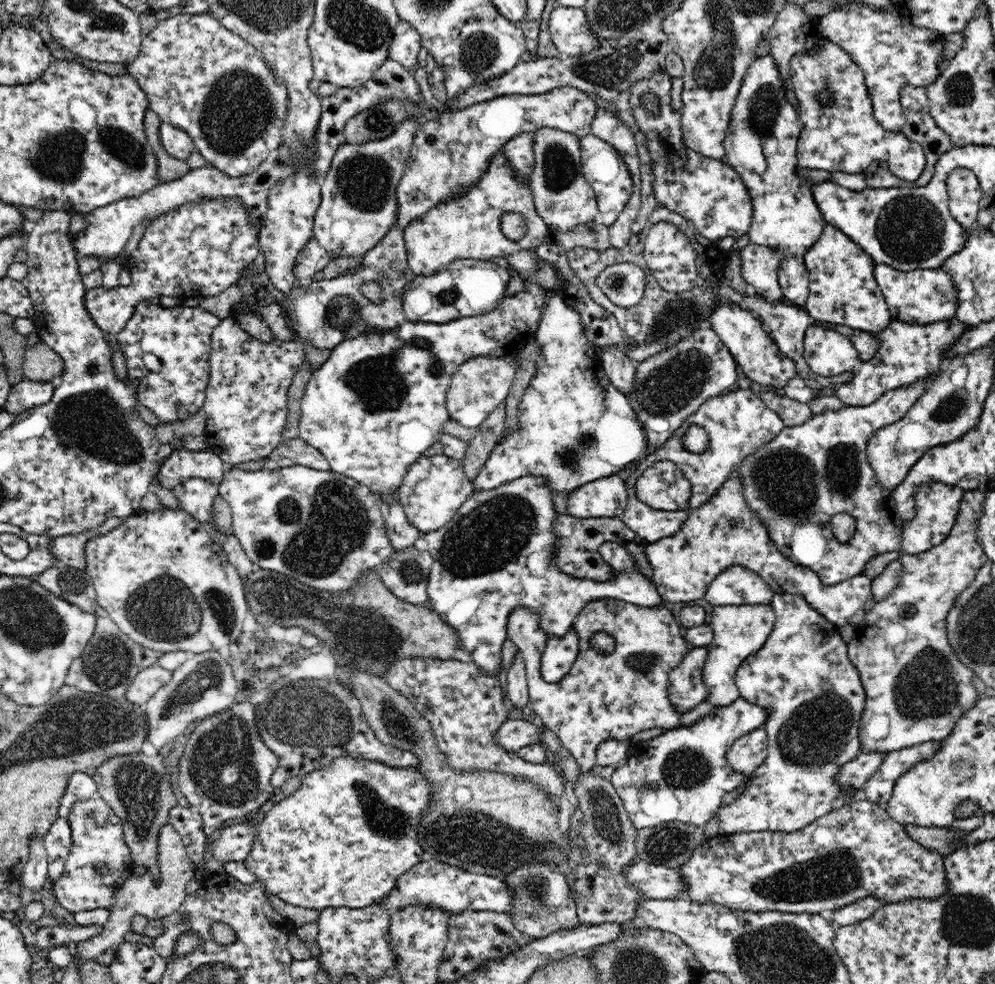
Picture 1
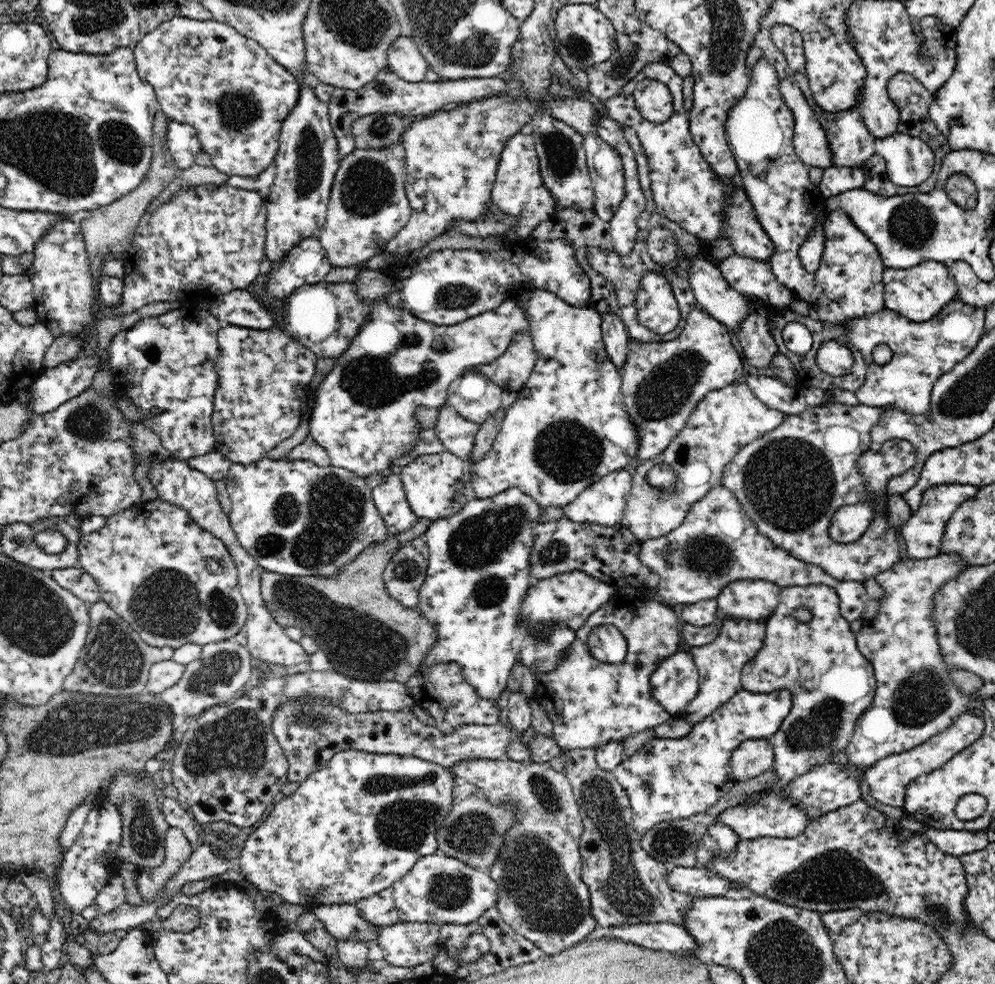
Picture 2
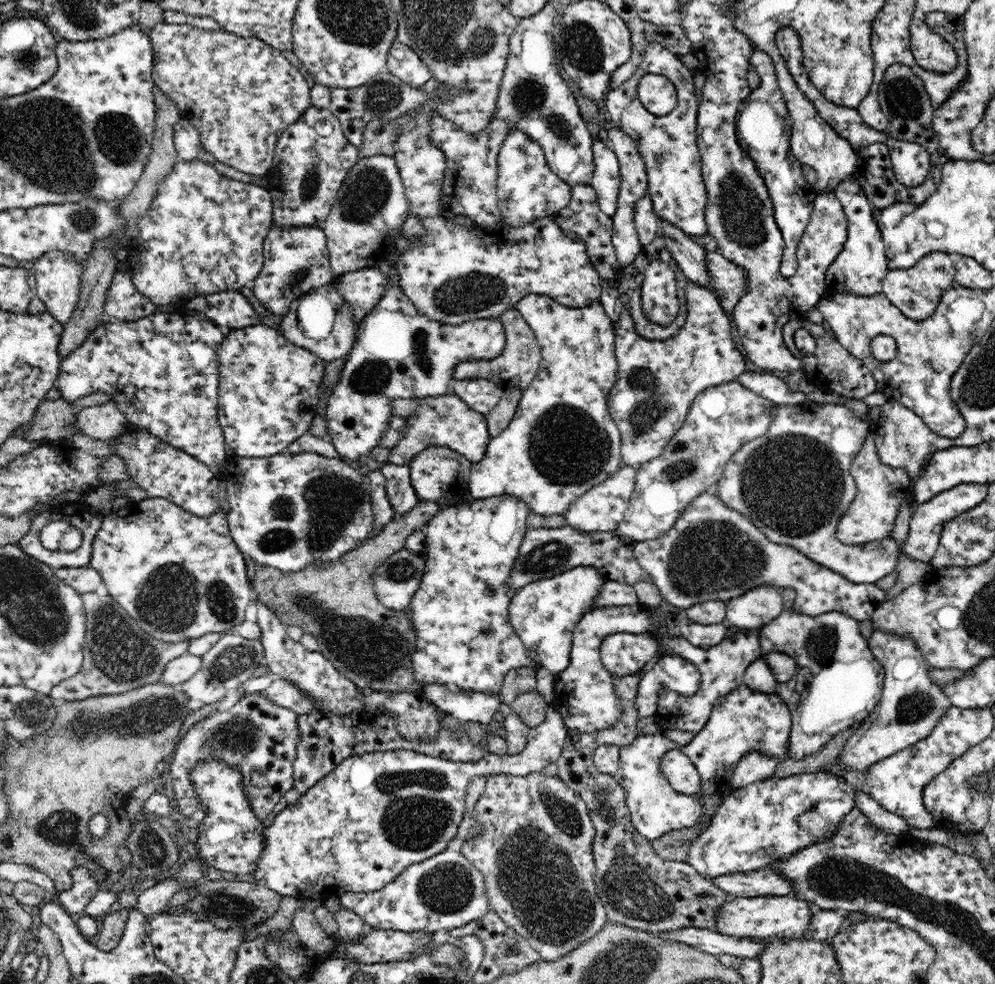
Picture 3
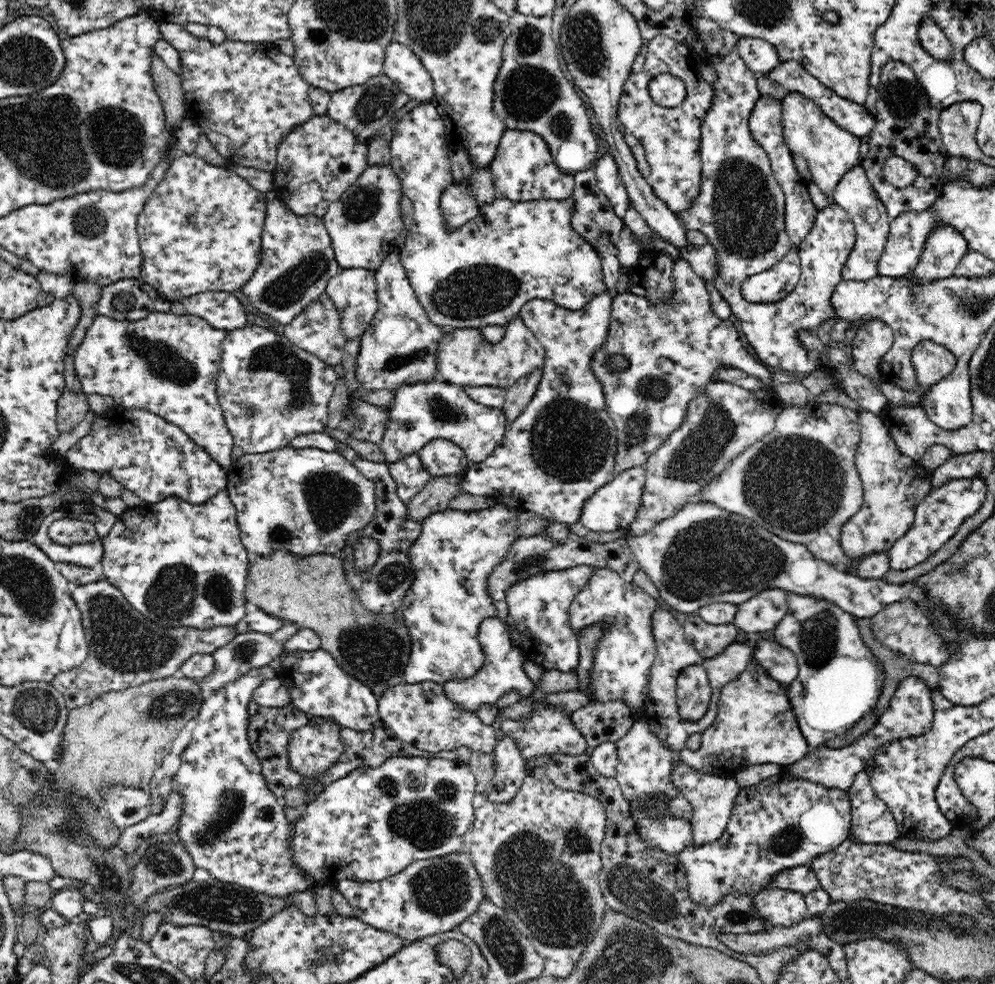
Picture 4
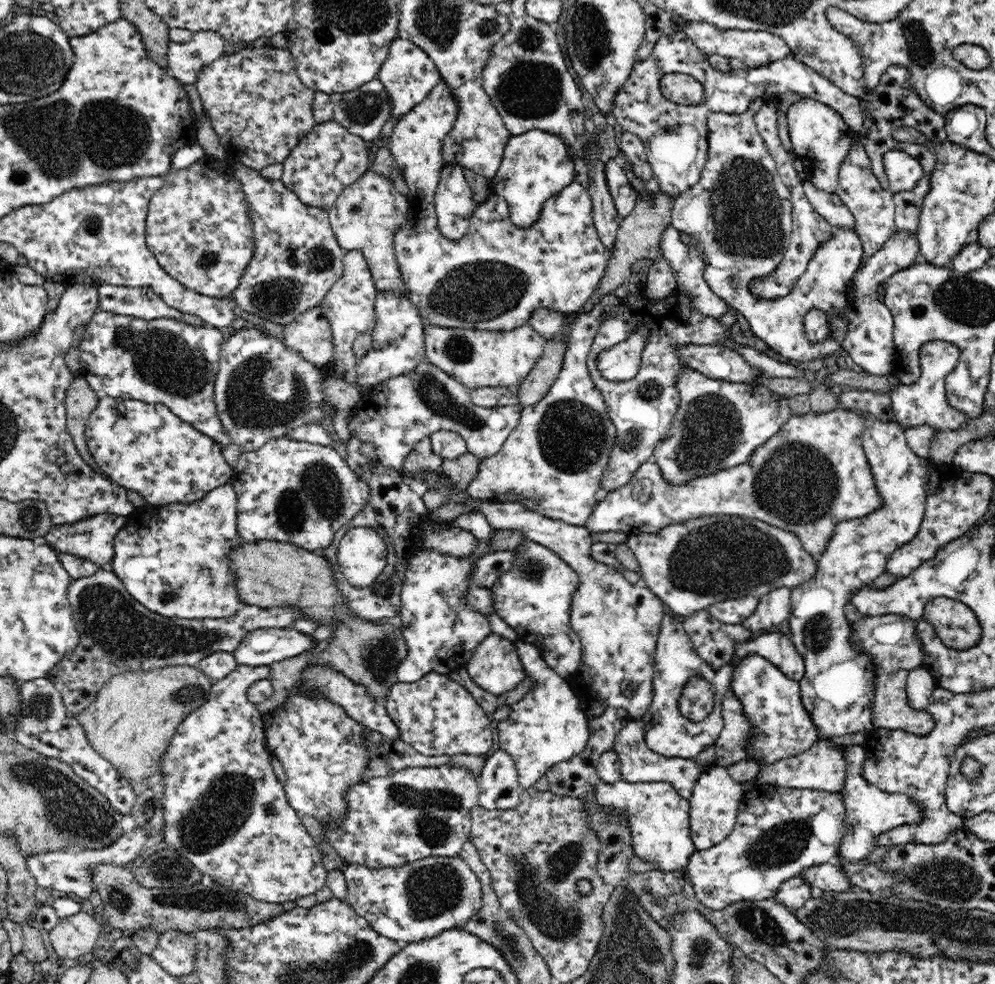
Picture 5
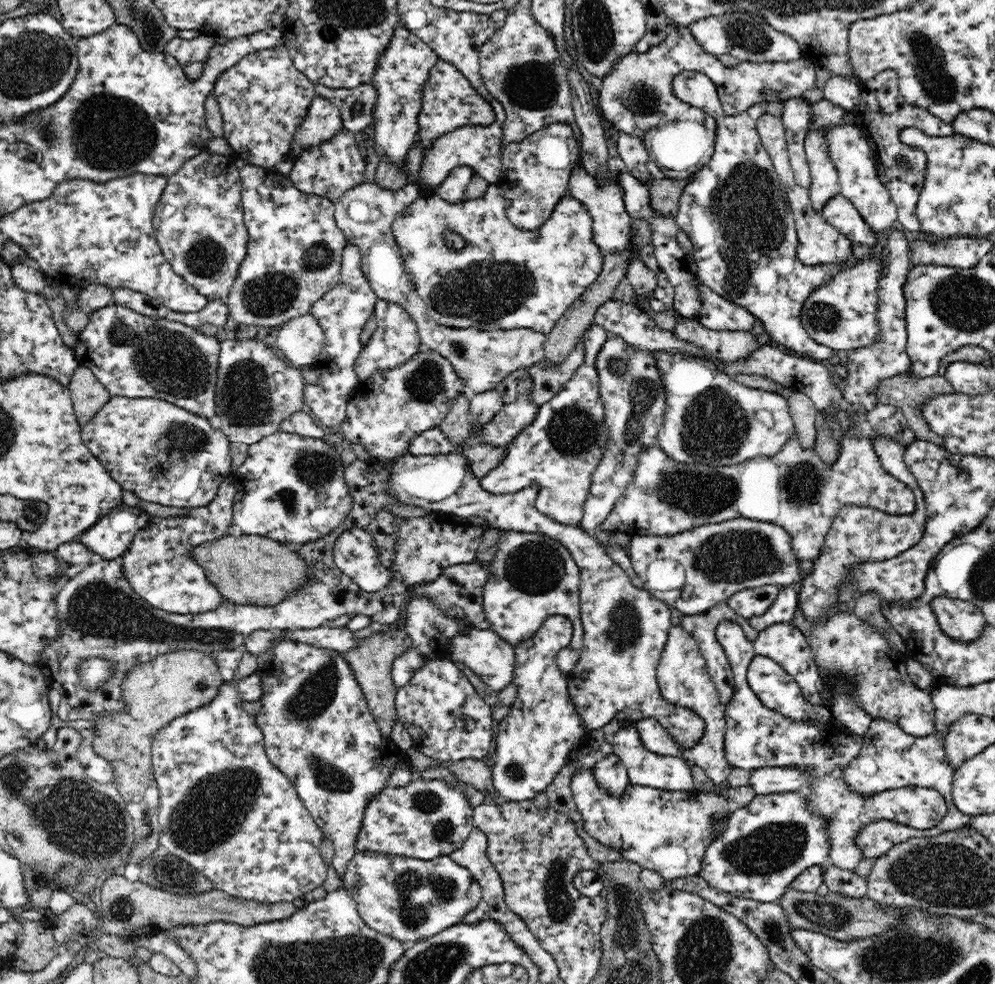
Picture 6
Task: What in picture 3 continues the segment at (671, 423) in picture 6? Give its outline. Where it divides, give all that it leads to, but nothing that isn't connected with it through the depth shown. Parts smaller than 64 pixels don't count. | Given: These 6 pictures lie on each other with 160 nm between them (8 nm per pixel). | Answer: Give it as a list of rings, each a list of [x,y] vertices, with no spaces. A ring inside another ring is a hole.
[[[736,381],[700,392],[689,409],[684,425],[676,431],[660,456],[636,467],[634,490],[627,506],[626,516],[617,530],[635,542],[654,540],[671,530],[688,504],[703,492],[712,491],[723,475],[728,460],[731,460],[744,444],[764,436],[775,418],[776,410],[774,403],[756,395]]]

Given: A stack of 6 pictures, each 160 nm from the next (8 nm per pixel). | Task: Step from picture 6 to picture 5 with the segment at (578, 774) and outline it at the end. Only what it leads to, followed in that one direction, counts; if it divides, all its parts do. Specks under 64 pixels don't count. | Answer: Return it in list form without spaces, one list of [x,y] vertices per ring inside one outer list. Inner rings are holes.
[[[622,779],[608,784],[603,781],[594,788],[594,800],[600,810],[616,809],[626,815],[630,827],[633,855],[642,861],[656,863],[661,872],[686,871],[690,855],[697,851],[691,837],[689,801],[680,796],[670,783],[634,783]]]

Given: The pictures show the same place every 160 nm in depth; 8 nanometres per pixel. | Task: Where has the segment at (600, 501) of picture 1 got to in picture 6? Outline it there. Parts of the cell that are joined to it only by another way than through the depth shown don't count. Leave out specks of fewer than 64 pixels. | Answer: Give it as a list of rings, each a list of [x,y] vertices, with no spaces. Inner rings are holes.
[[[845,430],[844,444],[832,465],[824,464],[816,450],[805,450],[797,434],[789,438],[776,456],[719,467],[676,463],[656,444],[639,455],[632,482],[614,502],[615,507],[600,524],[599,531],[625,532],[632,537],[662,536],[707,523],[746,518],[784,528],[792,538],[794,555],[808,566],[820,554],[842,506],[868,506],[891,515],[915,511],[915,494],[882,468],[872,439],[851,438]]]

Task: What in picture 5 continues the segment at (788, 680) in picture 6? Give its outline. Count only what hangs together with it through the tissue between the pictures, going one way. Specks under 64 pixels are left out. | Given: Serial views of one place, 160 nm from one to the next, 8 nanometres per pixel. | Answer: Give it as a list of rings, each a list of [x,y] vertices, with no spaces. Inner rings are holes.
[[[754,653],[734,666],[731,691],[742,703],[742,712],[751,722],[753,735],[747,752],[759,765],[806,752],[820,738],[812,719],[801,701],[799,681],[790,680],[776,665]]]

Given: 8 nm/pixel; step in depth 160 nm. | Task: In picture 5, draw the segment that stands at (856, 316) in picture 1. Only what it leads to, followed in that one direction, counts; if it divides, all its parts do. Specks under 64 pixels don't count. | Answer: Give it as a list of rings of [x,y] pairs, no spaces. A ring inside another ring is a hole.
[[[858,139],[853,142],[846,160],[840,166],[836,193],[852,213],[855,231],[863,246],[863,257],[859,264],[859,267],[862,267],[872,254],[882,248],[882,245],[897,231],[897,228],[895,227],[895,202],[892,198],[894,192],[882,189],[880,182],[872,172],[871,160],[866,154],[866,149]]]

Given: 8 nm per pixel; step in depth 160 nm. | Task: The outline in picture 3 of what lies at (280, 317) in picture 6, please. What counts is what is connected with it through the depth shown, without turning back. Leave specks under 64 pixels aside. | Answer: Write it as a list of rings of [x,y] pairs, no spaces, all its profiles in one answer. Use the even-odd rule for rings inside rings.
[[[270,224],[270,230],[264,238],[263,257],[263,269],[250,287],[261,304],[277,316],[288,314],[290,303],[305,292],[334,283],[336,275],[329,261],[327,238],[322,225],[281,228]]]

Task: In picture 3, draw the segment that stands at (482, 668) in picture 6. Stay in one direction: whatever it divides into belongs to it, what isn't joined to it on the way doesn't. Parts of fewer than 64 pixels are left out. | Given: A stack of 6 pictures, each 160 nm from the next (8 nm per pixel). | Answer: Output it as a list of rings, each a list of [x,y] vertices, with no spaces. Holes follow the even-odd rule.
[[[425,684],[420,688],[427,700],[462,723],[476,721],[488,725],[498,717],[498,694],[484,694],[449,685]]]

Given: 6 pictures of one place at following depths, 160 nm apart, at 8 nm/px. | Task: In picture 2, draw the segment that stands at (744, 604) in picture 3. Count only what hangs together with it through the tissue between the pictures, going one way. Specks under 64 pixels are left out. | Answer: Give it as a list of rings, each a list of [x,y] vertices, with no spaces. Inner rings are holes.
[[[768,581],[729,582],[715,598],[726,618],[766,620],[780,602],[781,587]]]

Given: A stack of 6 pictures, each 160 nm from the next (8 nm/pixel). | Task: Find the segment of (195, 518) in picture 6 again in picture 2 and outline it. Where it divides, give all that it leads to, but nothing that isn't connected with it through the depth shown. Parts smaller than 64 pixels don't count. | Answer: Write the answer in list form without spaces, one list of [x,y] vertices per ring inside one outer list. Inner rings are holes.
[[[162,498],[142,501],[132,509],[104,519],[98,531],[79,540],[77,549],[78,566],[93,576],[100,598],[150,646],[177,649],[192,642],[203,647],[234,639],[246,624],[248,607],[227,546],[211,532],[196,525],[183,508]]]

